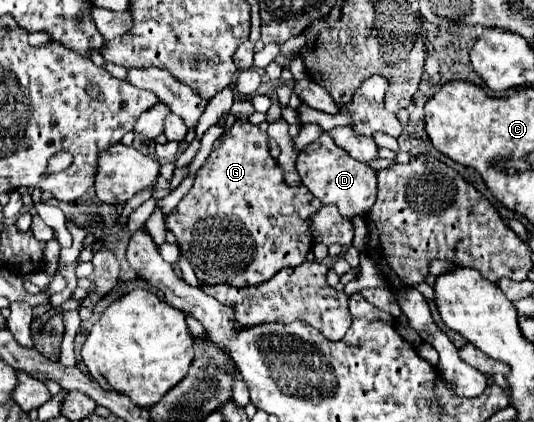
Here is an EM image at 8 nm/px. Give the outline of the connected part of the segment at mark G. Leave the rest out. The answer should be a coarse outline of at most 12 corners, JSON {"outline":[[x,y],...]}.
{"outline":[[223,132],[167,214],[203,284],[259,284],[321,208],[267,134]]}

